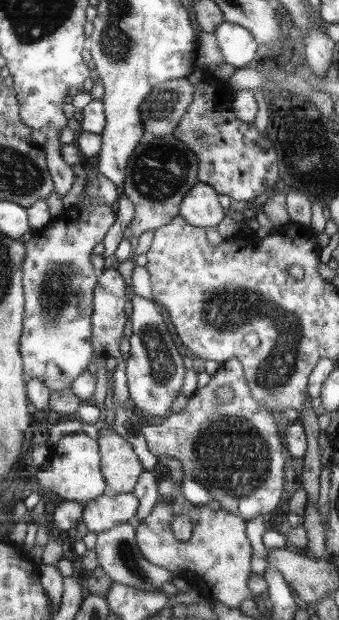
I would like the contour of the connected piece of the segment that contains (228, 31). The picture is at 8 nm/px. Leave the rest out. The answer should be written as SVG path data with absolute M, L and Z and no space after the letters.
M223 21L214 34L225 63L241 68L256 56L258 45L247 28Z

